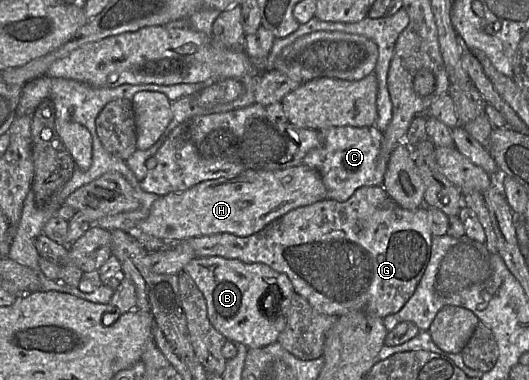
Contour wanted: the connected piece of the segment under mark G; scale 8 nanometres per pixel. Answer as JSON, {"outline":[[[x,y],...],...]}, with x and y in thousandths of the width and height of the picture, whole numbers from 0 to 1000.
{"outline":[[[720,487],[686,489],[677,495],[660,524],[648,532],[612,524],[586,539],[554,550],[473,621],[454,624],[435,613],[414,613],[350,629],[346,634],[327,639],[325,650],[336,642],[355,642],[363,653],[369,679],[416,674],[427,682],[448,682],[461,692],[503,695],[516,711],[541,721],[550,739],[558,768],[575,782],[603,824],[624,832],[647,832],[667,818],[684,818],[701,832],[726,837],[732,829],[752,821],[777,782],[809,695],[819,618],[813,608],[807,576],[807,547],[809,545],[805,539],[800,539],[784,553],[764,550],[733,516]]]}

